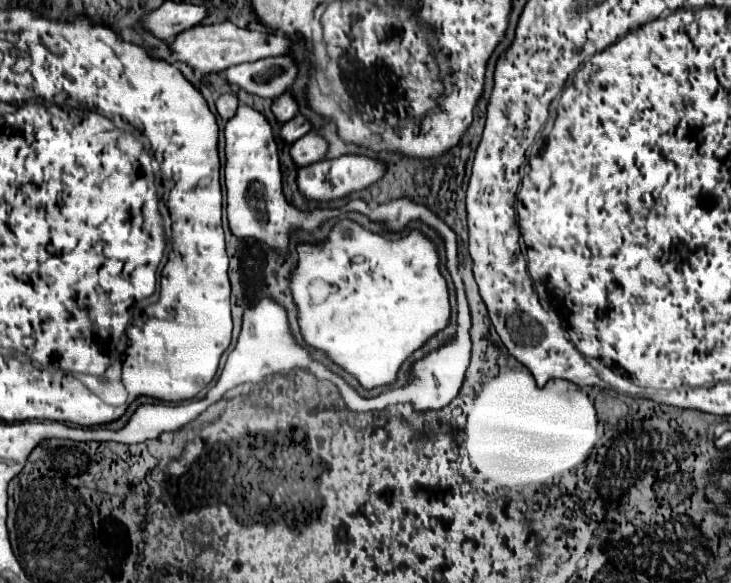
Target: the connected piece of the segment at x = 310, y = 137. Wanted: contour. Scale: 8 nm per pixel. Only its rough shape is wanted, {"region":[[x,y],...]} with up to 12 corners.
{"region":[[309,132],[291,144],[297,166],[313,164],[327,152],[319,132]]}

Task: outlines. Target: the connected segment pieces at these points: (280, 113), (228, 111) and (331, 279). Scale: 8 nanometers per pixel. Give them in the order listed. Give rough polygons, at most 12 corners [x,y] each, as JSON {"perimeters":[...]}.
{"perimeters":[[[289,94],[273,102],[277,122],[287,122],[297,114],[297,102]],[[231,94],[217,98],[219,116],[227,122],[235,116],[237,98]],[[423,234],[297,246],[305,342],[365,388],[449,322]]]}

